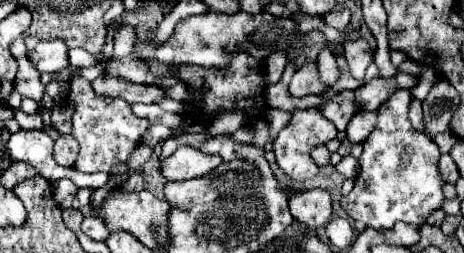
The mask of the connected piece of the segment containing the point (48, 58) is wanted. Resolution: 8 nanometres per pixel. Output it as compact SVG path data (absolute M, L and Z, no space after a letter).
M51 40L51 42L39 42L29 52L29 58L39 72L59 72L69 66L67 52L69 46L63 40Z

